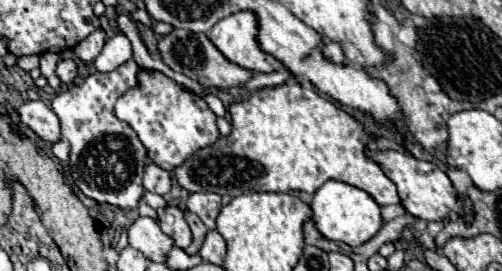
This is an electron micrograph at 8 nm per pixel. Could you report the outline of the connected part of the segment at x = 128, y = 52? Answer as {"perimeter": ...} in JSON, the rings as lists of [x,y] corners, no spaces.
{"perimeter":[[[119,33],[119,35],[113,35],[111,39],[107,39],[103,51],[95,59],[95,67],[97,67],[97,71],[107,73],[107,71],[115,71],[119,65],[127,63],[129,59],[133,59],[131,43],[123,33]]]}

